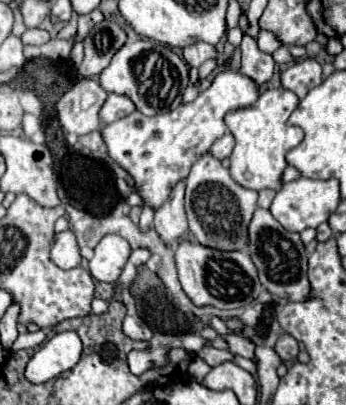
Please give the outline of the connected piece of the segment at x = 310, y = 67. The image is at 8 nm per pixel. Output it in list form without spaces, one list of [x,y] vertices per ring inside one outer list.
[[[314,59],[294,61],[286,71],[282,71],[280,83],[284,89],[294,91],[302,99],[310,89],[322,83],[322,67]]]

